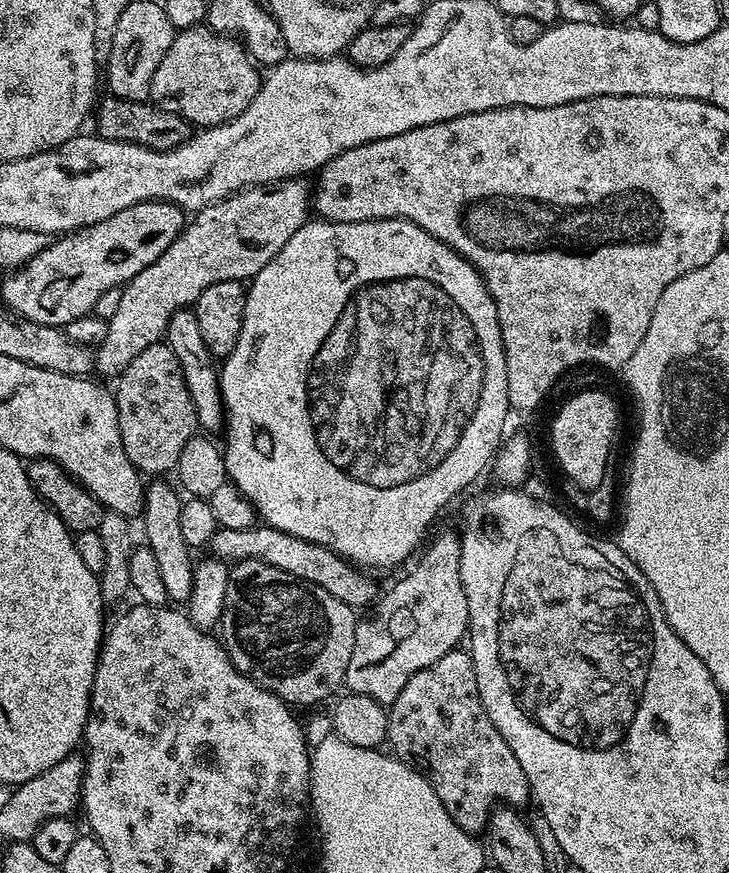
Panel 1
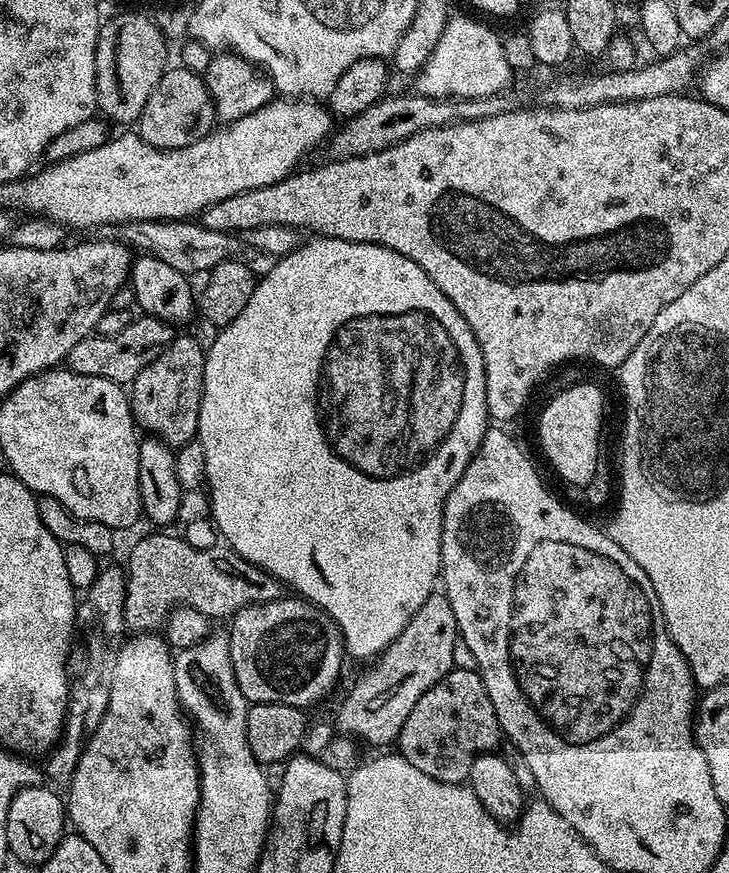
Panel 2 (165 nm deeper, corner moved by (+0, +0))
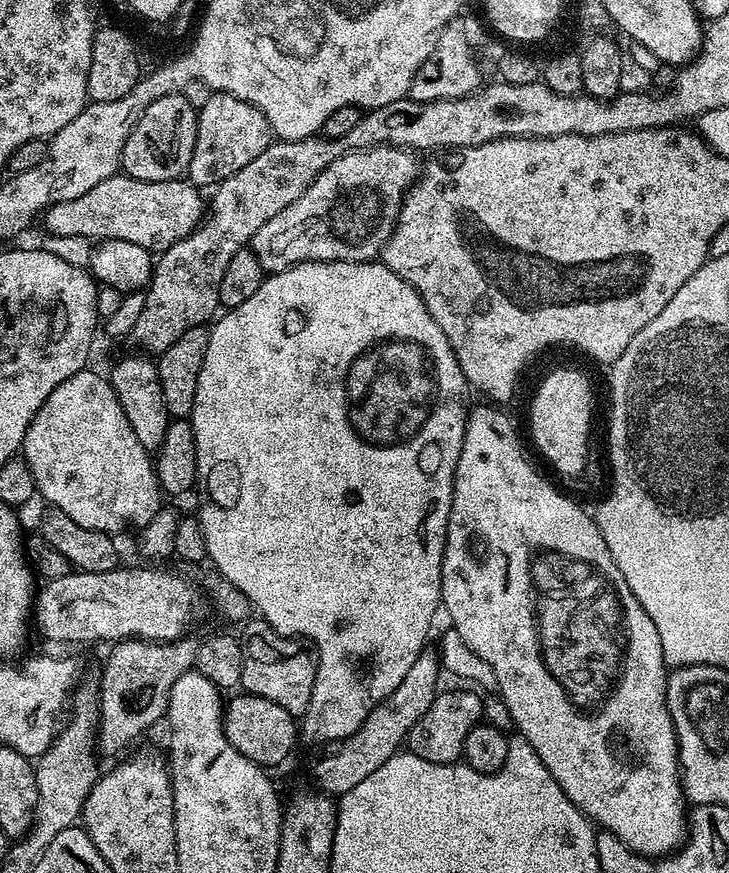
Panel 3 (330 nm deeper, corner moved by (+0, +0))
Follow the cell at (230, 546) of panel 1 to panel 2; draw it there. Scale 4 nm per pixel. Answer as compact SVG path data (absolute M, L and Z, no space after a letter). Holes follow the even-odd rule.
M156 530L153 536L142 537L128 552L124 582L125 629L136 634L159 629L173 606L193 608L209 618L231 618L247 604L281 599L280 581L256 564L242 559L231 548L217 546L210 550L194 550L194 546L184 541L183 535L167 536L164 532L167 531Z

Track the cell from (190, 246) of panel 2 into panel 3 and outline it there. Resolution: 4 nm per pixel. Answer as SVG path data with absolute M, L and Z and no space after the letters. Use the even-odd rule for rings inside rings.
M380 144L377 148L357 148L326 166L302 198L258 226L258 234L252 236L251 250L265 273L281 272L311 260L375 261L396 229L406 189L416 183L422 171L416 156L415 151Z

